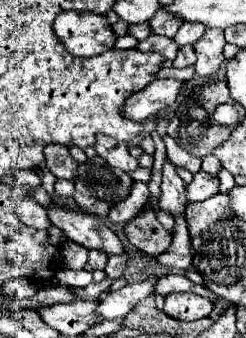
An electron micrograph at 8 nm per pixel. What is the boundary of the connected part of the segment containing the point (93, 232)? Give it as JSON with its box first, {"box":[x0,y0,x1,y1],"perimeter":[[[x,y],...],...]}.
{"box":[49,206,123,256],"perimeter":[[[57,206],[49,210],[49,220],[53,226],[61,228],[69,240],[85,246],[87,250],[99,250],[107,256],[123,254],[121,240],[101,218]]]}

